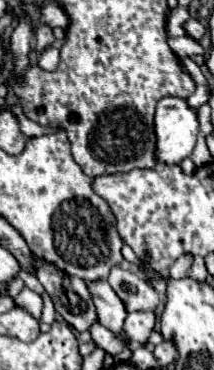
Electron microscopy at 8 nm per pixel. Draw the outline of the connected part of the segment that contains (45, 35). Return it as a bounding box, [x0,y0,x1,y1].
[35,25,55,53]

